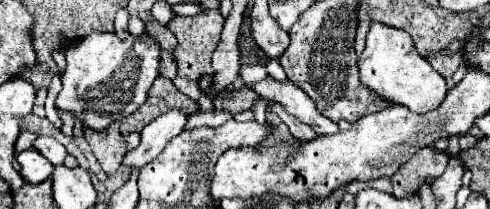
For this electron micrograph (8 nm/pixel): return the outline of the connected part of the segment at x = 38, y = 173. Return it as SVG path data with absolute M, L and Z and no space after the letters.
M27 148L17 154L17 162L21 164L21 176L29 184L39 184L47 180L53 172L53 164L43 158L35 148Z

